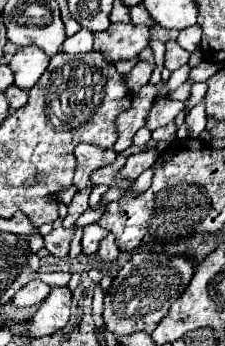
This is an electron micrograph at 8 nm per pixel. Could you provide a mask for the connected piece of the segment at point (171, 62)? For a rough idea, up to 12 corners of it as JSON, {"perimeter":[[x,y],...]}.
{"perimeter":[[174,40],[166,42],[164,66],[174,72],[184,66],[190,52]]}

